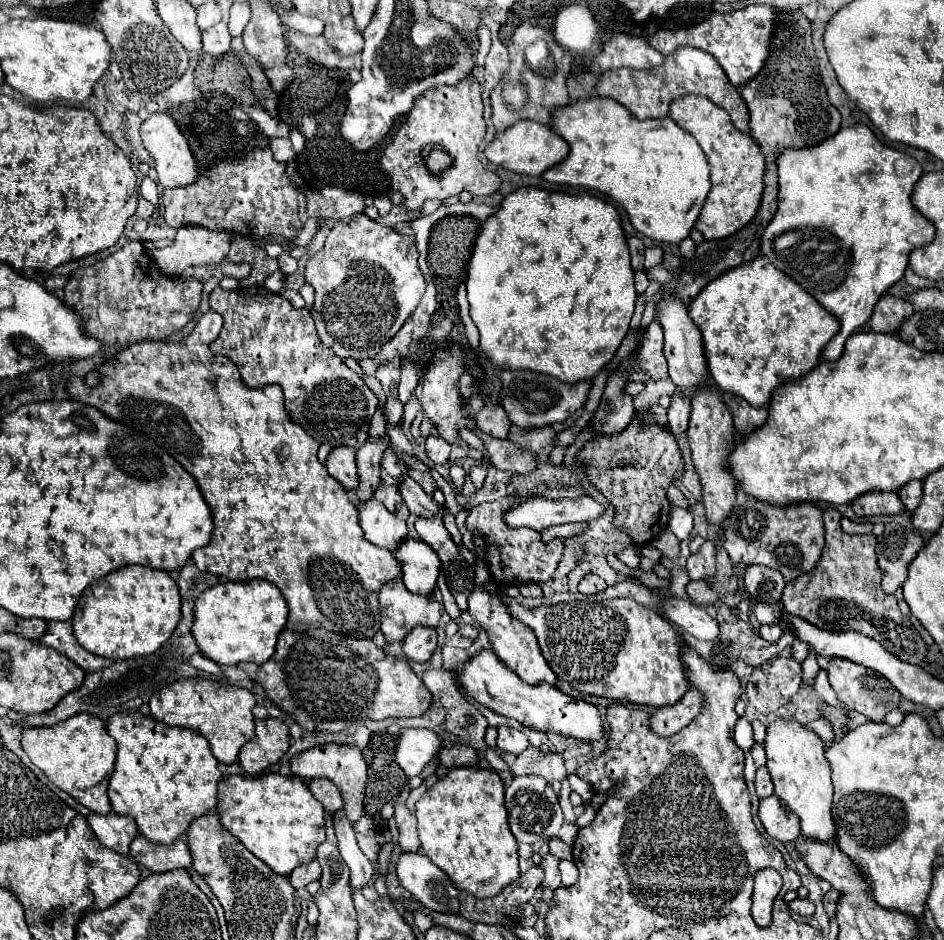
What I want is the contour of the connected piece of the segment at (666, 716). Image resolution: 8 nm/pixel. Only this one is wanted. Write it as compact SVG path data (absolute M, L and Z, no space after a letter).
M688 689L688 693L676 703L662 709L656 709L656 713L650 719L650 727L654 733L660 735L674 735L682 731L686 725L690 725L702 709L702 693L698 689Z

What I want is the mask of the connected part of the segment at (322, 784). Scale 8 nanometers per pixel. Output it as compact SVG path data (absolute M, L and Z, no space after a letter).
M318 777L318 779L312 779L308 781L308 787L312 789L312 795L324 805L326 813L334 813L338 809L342 809L342 797L340 797L340 791L338 787L326 779L326 777Z

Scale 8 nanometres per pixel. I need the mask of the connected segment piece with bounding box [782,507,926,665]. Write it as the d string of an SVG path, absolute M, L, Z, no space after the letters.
M828 507L824 511L824 529L826 529L826 545L822 549L822 555L812 571L804 573L802 577L796 577L794 581L788 581L782 593L782 605L784 611L790 615L796 615L820 629L826 631L858 631L862 635L868 635L876 641L880 641L892 655L896 655L902 661L908 661L912 665L920 665L924 661L926 643L922 641L920 633L914 629L908 617L902 615L898 609L896 597L886 595L880 587L880 569L876 565L876 535L848 535L840 529L840 513L834 507Z

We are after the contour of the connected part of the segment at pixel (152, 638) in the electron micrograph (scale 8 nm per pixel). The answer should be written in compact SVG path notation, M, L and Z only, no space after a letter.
M128 565L106 575L106 579L94 581L82 593L72 617L72 627L78 643L90 653L108 659L126 659L154 653L170 639L180 617L176 581L166 571Z

